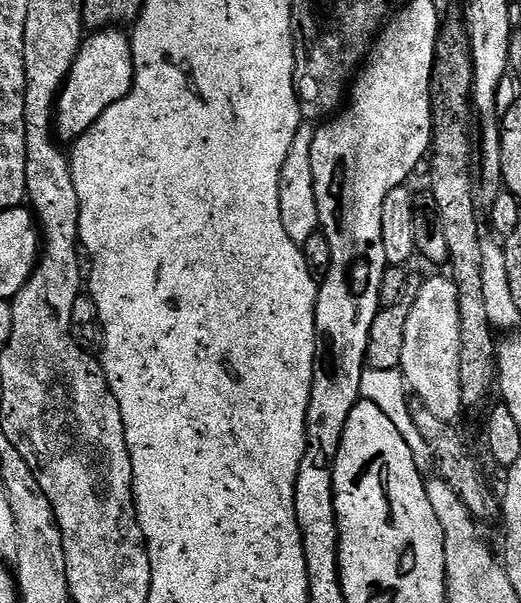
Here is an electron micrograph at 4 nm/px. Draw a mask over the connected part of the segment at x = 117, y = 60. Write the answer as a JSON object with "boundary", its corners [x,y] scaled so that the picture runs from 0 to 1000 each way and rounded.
{"boundary":[[[228,45],[179,51],[155,71],[142,109],[107,163],[104,217],[109,227],[117,234],[144,235],[157,222],[165,222],[165,216],[173,216],[173,209],[180,209],[180,202],[188,202],[188,196],[196,196],[196,189],[219,176],[219,169],[250,156],[259,128],[248,55]]]}

